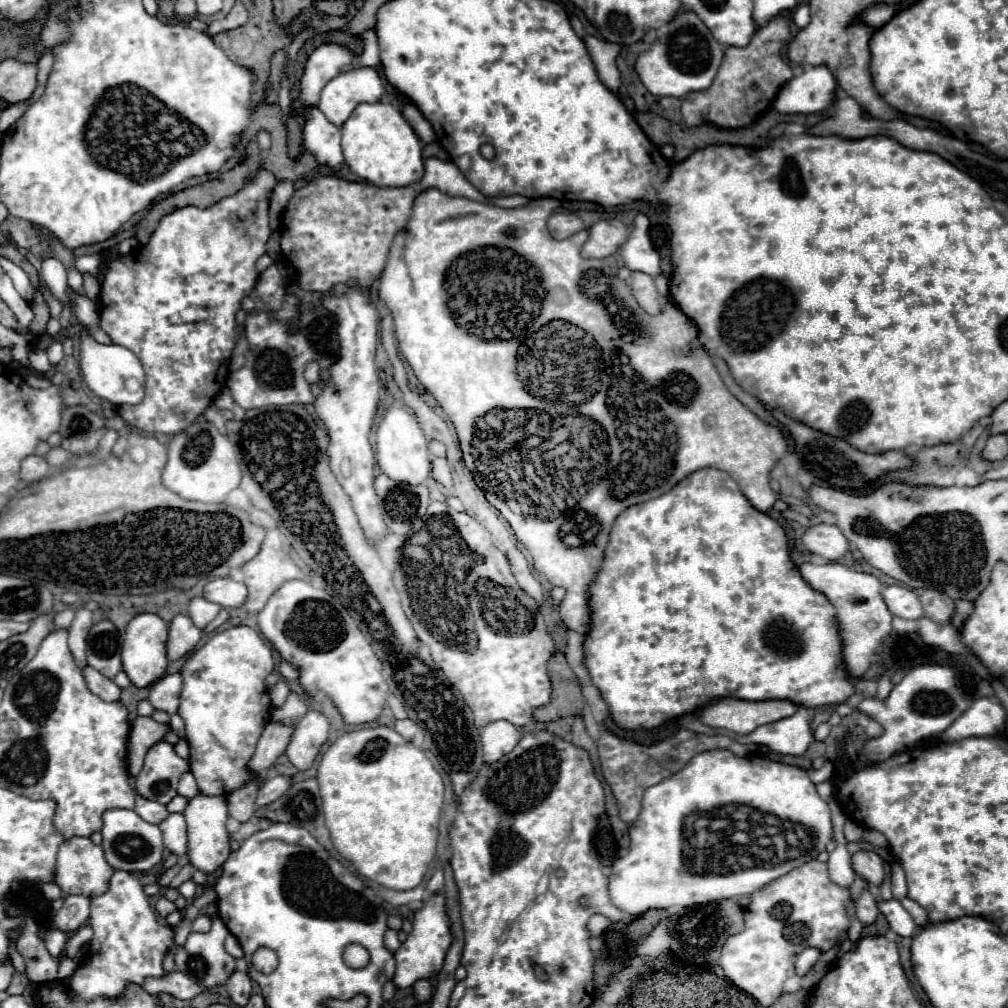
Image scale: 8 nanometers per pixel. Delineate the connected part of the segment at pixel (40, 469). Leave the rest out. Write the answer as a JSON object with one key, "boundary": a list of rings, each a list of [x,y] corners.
{"boundary":[[[29,455],[21,461],[21,481],[25,485],[33,485],[33,483],[41,481],[43,477],[47,477],[47,473],[49,473],[49,465],[43,457]]]}

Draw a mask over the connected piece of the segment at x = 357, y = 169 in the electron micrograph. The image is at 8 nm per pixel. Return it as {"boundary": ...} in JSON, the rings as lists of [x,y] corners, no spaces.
{"boundary":[[[359,103],[351,117],[341,125],[341,133],[345,163],[359,179],[377,187],[405,187],[423,177],[421,141],[393,105]]]}

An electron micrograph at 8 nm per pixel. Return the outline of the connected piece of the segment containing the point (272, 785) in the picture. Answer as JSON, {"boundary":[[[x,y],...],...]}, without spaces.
{"boundary":[[[271,775],[263,785],[261,791],[257,795],[257,807],[265,807],[269,803],[273,803],[275,799],[279,799],[287,789],[289,789],[289,779],[283,775]]]}

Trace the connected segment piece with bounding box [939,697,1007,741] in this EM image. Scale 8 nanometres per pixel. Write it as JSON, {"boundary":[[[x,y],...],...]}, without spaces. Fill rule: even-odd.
{"boundary":[[[989,697],[977,699],[957,721],[953,721],[941,735],[941,741],[957,741],[965,737],[1001,735],[1005,729],[1005,709]]]}

